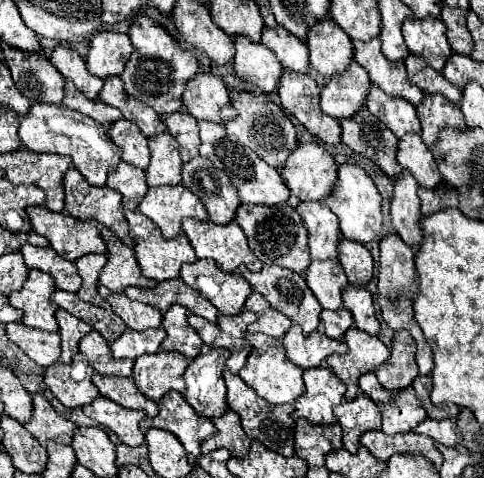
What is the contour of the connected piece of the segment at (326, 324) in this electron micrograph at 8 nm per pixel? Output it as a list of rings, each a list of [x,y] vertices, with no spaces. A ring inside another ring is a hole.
[[[341,307],[337,311],[323,311],[321,313],[321,329],[327,337],[341,341],[347,329],[353,327],[353,315]]]

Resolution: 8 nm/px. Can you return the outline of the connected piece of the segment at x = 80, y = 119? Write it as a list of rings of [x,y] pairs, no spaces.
[[[45,103],[33,105],[31,111],[21,119],[19,137],[31,151],[69,155],[73,159],[73,165],[93,187],[105,187],[109,173],[115,171],[121,161],[119,147],[109,139],[109,127],[67,107],[53,107]]]

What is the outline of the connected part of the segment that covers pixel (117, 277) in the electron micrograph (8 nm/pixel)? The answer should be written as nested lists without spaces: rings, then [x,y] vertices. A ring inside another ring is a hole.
[[[107,227],[101,229],[101,237],[107,243],[107,265],[99,275],[99,283],[115,293],[123,293],[127,287],[155,287],[155,281],[143,277],[135,251],[123,245]]]

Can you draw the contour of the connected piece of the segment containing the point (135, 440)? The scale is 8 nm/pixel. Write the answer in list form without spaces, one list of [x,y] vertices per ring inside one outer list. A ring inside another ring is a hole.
[[[99,395],[93,403],[83,407],[83,413],[87,417],[91,417],[93,421],[109,427],[113,433],[117,433],[117,437],[123,443],[127,443],[131,447],[145,443],[145,435],[139,429],[139,423],[145,417],[145,413],[139,409],[121,407],[115,401]]]

